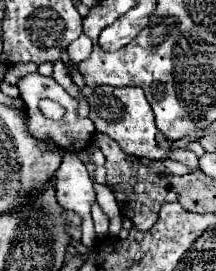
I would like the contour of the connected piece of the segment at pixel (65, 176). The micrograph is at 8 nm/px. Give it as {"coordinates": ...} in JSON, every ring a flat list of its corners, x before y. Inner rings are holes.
{"coordinates":[[65,152,55,178,55,194,59,204,67,210,77,212,83,218,81,242,91,248,95,242,95,230,91,220,91,204,95,202,95,192,85,164,77,158,77,154]]}

